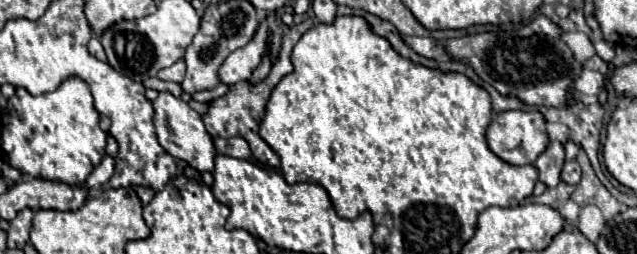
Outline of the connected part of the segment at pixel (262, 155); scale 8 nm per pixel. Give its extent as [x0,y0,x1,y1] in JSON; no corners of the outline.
[203,19,317,169]

